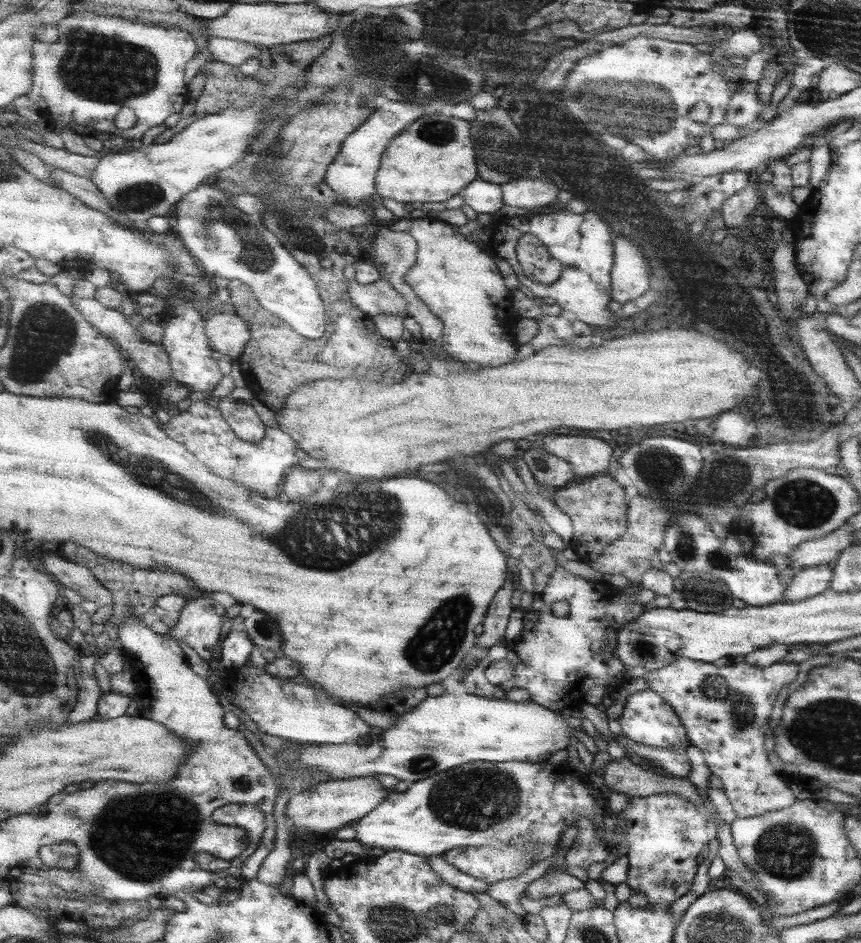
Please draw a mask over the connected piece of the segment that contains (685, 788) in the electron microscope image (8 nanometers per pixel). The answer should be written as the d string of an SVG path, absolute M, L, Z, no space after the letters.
M628 755L609 763L603 769L605 785L615 792L631 797L647 798L655 794L678 794L693 801L701 808L704 805L698 788L688 779L673 777L669 773L664 776L655 774L653 769L643 770L641 766L633 764Z

